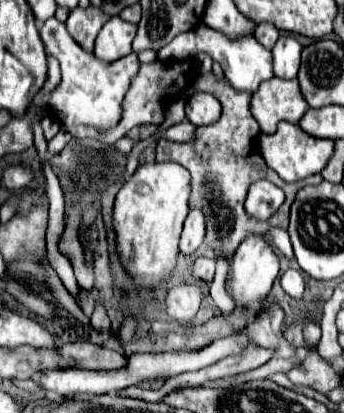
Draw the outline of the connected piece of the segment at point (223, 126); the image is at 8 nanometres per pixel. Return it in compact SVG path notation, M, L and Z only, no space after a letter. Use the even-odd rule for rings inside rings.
M212 71L202 73L202 77L192 85L192 91L212 93L222 103L222 117L208 127L198 127L192 141L176 143L176 141L168 141L168 139L160 139L156 145L156 161L160 161L160 163L174 161L190 171L192 191L190 191L188 203L190 203L190 209L198 207L206 215L204 243L214 253L214 257L222 257L230 263L230 259L236 251L236 245L240 245L248 233L258 233L260 229L270 229L270 227L288 229L290 205L296 197L296 191L306 185L318 185L322 181L322 175L310 175L296 183L286 183L278 175L274 175L274 171L268 169L268 165L264 163L260 149L258 149L260 127L250 113L250 95L242 95L242 93L234 91L234 87L230 87L230 83L226 83L226 79L218 79ZM260 179L272 181L286 193L286 201L282 203L282 207L264 223L250 217L244 209L248 187Z

